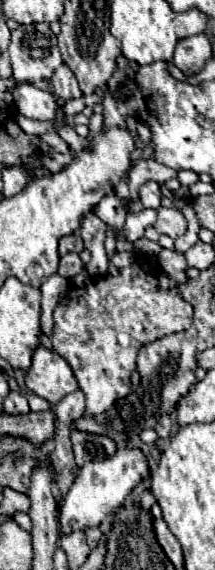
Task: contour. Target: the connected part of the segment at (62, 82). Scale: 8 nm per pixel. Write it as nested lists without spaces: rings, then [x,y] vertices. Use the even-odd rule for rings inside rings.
[[[62,64],[62,66],[54,72],[50,84],[52,84],[52,90],[54,90],[64,102],[82,96],[80,88],[78,88],[78,82],[76,82],[76,76],[72,74],[72,70],[70,70],[66,64]]]

